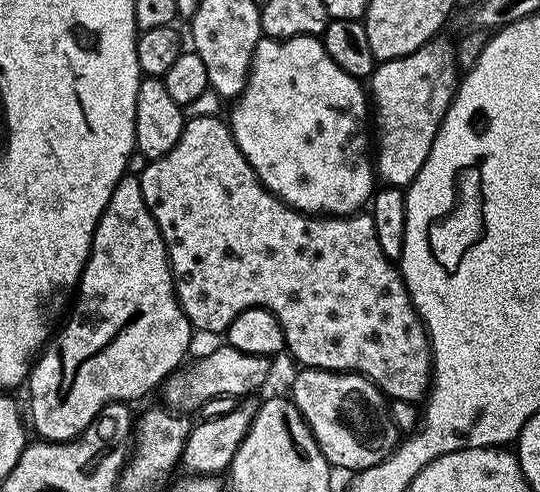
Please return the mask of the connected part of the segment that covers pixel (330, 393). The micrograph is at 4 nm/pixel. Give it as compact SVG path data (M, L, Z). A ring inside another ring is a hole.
M301 367L299 371L292 380L292 405L308 423L333 469L349 468L352 474L363 472L393 452L398 443L396 424L384 405L384 393L371 380L356 372L330 372L326 368Z

